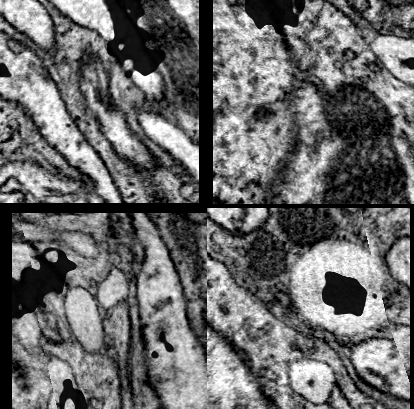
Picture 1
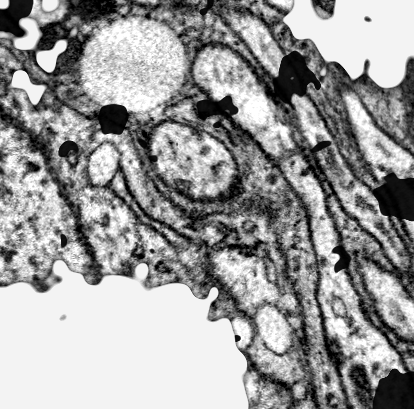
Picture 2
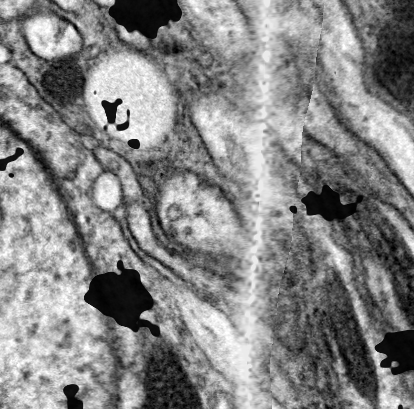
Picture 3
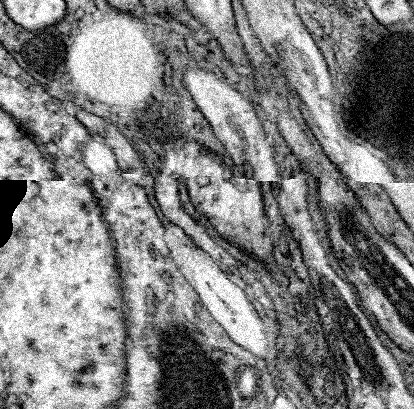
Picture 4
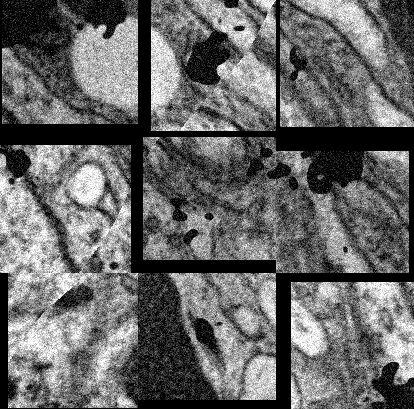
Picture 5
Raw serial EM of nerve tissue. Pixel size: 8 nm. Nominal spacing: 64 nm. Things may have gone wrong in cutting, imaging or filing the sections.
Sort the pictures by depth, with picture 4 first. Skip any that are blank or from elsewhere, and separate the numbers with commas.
4, 3, 2, 5, 1

